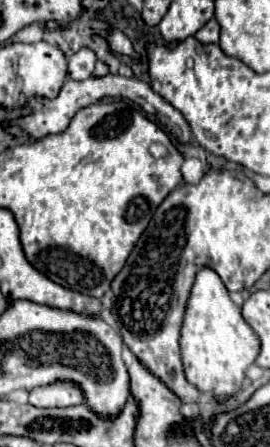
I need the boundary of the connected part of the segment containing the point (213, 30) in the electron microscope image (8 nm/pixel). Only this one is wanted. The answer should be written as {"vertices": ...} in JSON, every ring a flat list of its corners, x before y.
{"vertices":[[211,18,197,34,195,34,195,38,199,40,199,42,203,42,203,44,215,44,215,42,219,42,219,24,217,24,217,20,215,18]]}

